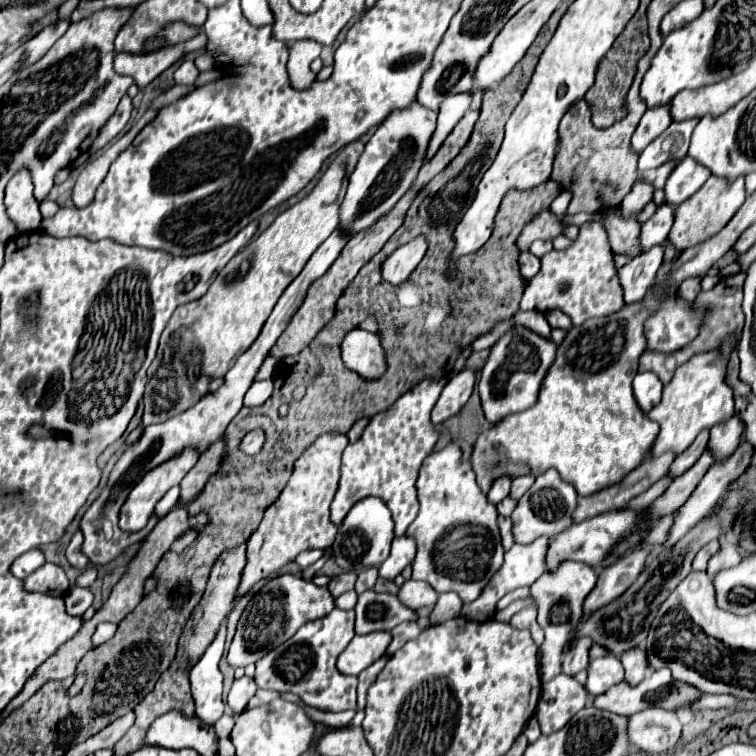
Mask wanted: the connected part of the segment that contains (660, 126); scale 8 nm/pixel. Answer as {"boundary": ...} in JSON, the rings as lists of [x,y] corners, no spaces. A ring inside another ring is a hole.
{"boundary":[[[669,104],[665,106],[655,106],[655,108],[647,108],[647,112],[643,114],[633,138],[631,138],[631,146],[635,152],[641,152],[649,142],[653,142],[669,124],[673,122],[671,112],[669,112]]]}

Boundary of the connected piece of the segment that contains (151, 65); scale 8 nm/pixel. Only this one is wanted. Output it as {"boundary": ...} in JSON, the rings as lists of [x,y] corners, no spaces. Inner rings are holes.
{"boundary":[[[197,34],[185,42],[179,42],[175,46],[159,48],[153,54],[141,56],[141,54],[117,54],[115,56],[115,70],[117,74],[131,76],[139,88],[147,86],[151,80],[155,80],[163,70],[167,70],[171,64],[183,58],[183,54],[189,54],[193,50],[203,48],[203,34]]]}

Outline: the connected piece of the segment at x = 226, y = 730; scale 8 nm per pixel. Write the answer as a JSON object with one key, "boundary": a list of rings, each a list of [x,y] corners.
{"boundary":[[[223,714],[223,716],[217,720],[217,724],[215,724],[217,736],[219,736],[219,738],[229,738],[229,734],[231,734],[231,730],[233,730],[233,724],[235,724],[235,720],[233,720],[231,716]]]}

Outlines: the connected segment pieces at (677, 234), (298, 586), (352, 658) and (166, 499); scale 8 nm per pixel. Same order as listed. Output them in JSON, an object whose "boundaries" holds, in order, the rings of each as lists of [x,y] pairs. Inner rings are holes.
{"boundaries":[[[[711,176],[697,194],[693,194],[689,200],[685,200],[681,206],[675,208],[675,224],[669,232],[669,240],[675,246],[677,252],[683,252],[689,246],[695,246],[707,238],[711,238],[713,234],[717,234],[719,230],[723,230],[723,226],[733,218],[733,214],[741,208],[741,204],[745,202],[745,184],[743,184],[743,176],[739,176],[733,182],[727,182],[725,178],[717,178]]],[[[289,572],[269,580],[259,592],[251,596],[247,608],[243,610],[227,654],[227,664],[231,668],[245,668],[249,664],[255,664],[267,652],[287,642],[303,624],[323,618],[333,608],[335,608],[335,600],[325,586],[315,586],[313,582],[307,582],[297,574],[289,574]]],[[[373,632],[365,636],[355,636],[349,646],[337,658],[337,670],[341,674],[359,676],[361,670],[371,666],[385,654],[385,648],[391,642],[389,632]]],[[[180,486],[171,488],[165,496],[157,503],[154,514],[158,519],[163,518],[178,502],[180,496]]]]}

